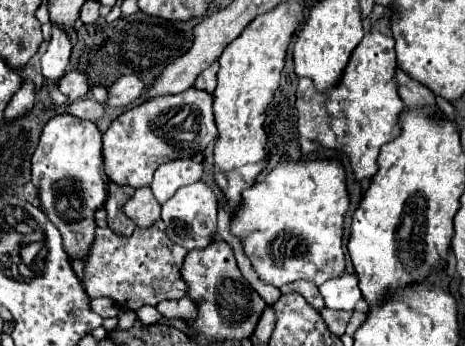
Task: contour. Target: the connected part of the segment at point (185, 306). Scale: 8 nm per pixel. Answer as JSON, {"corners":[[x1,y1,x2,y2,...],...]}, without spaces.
{"corners":[[182,297,182,299,162,301,162,303,156,305,156,309,158,309,158,313,162,317,168,317,168,319,172,319,172,317,188,319,192,315,192,311,194,311,194,305,192,305,192,301,188,297]]}

